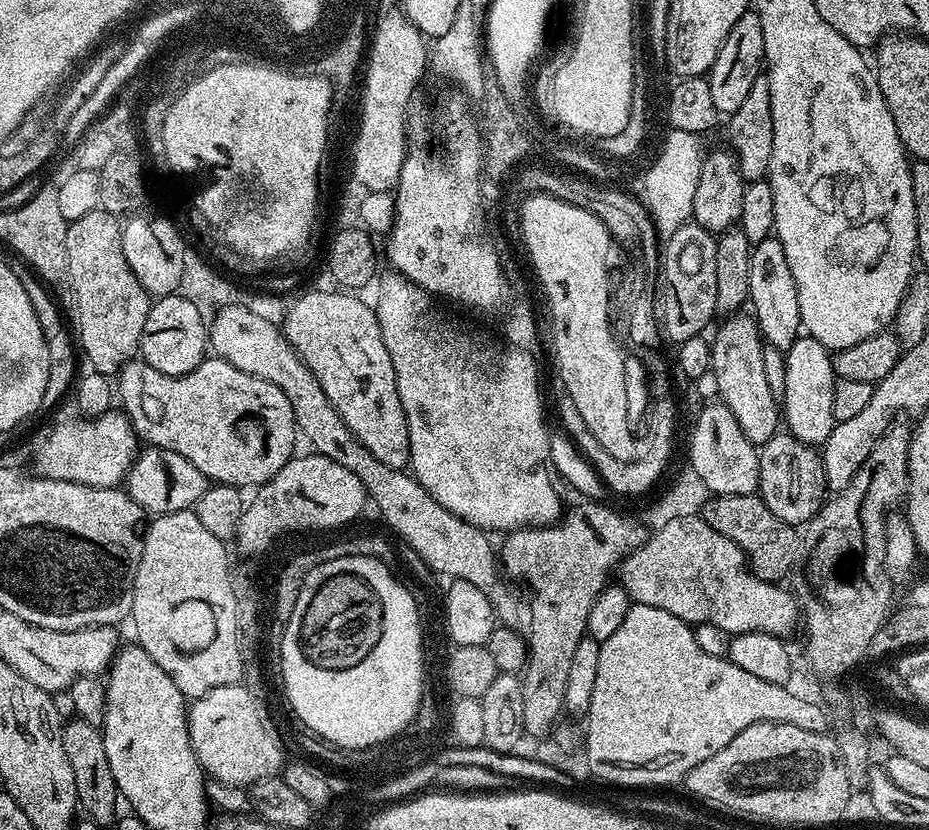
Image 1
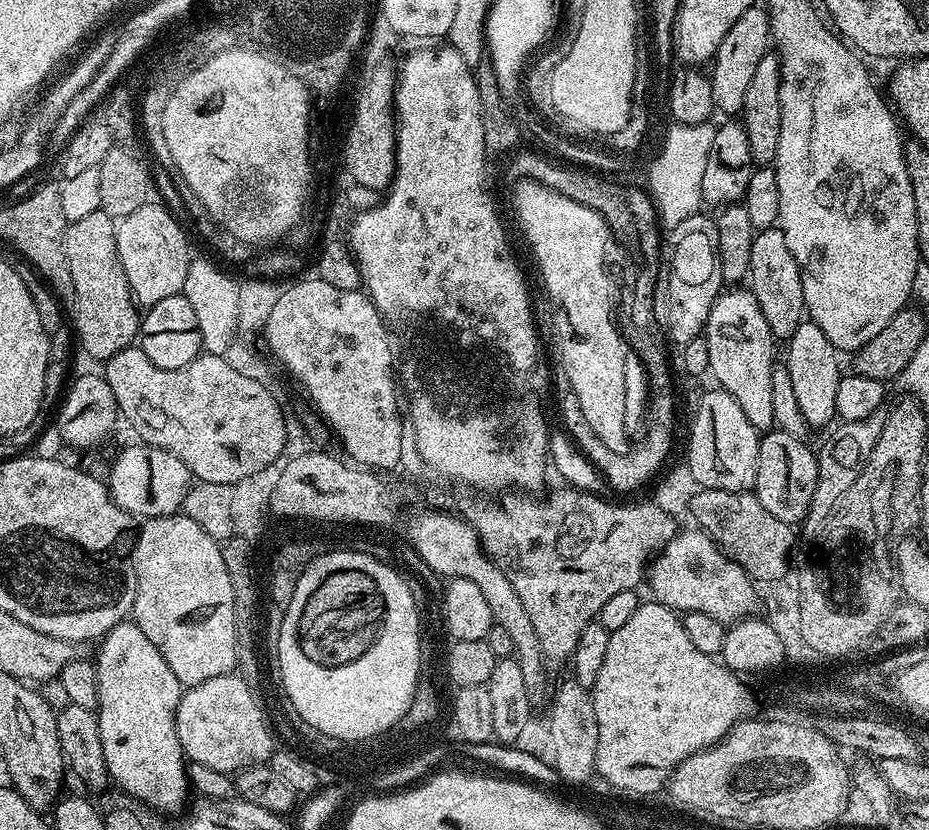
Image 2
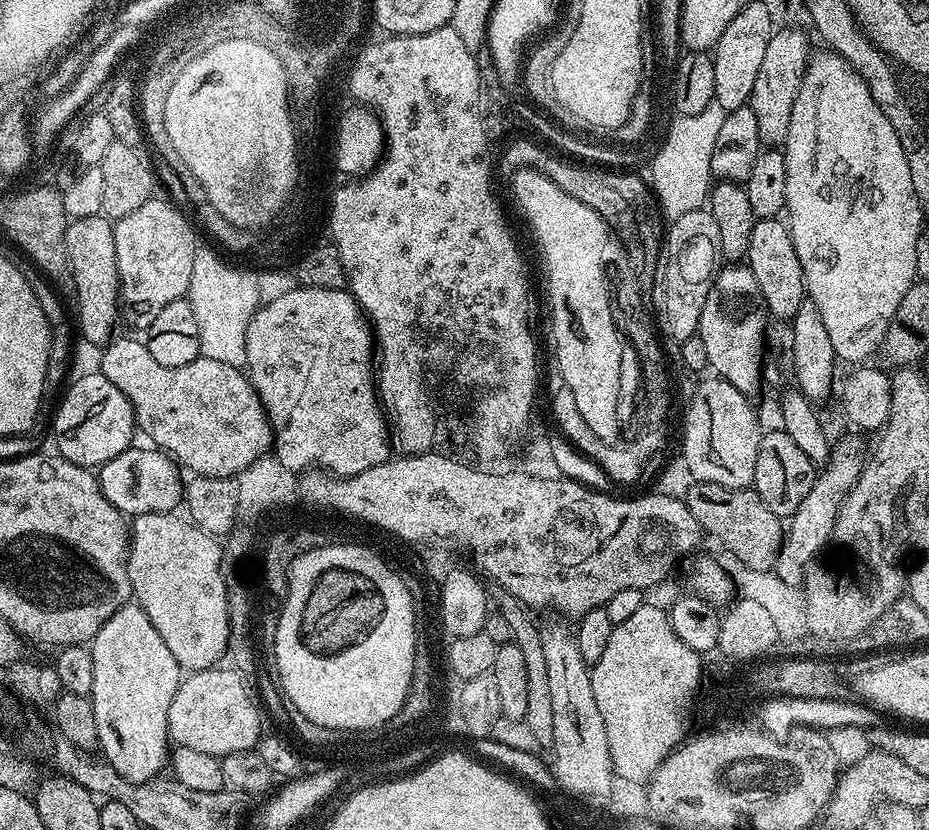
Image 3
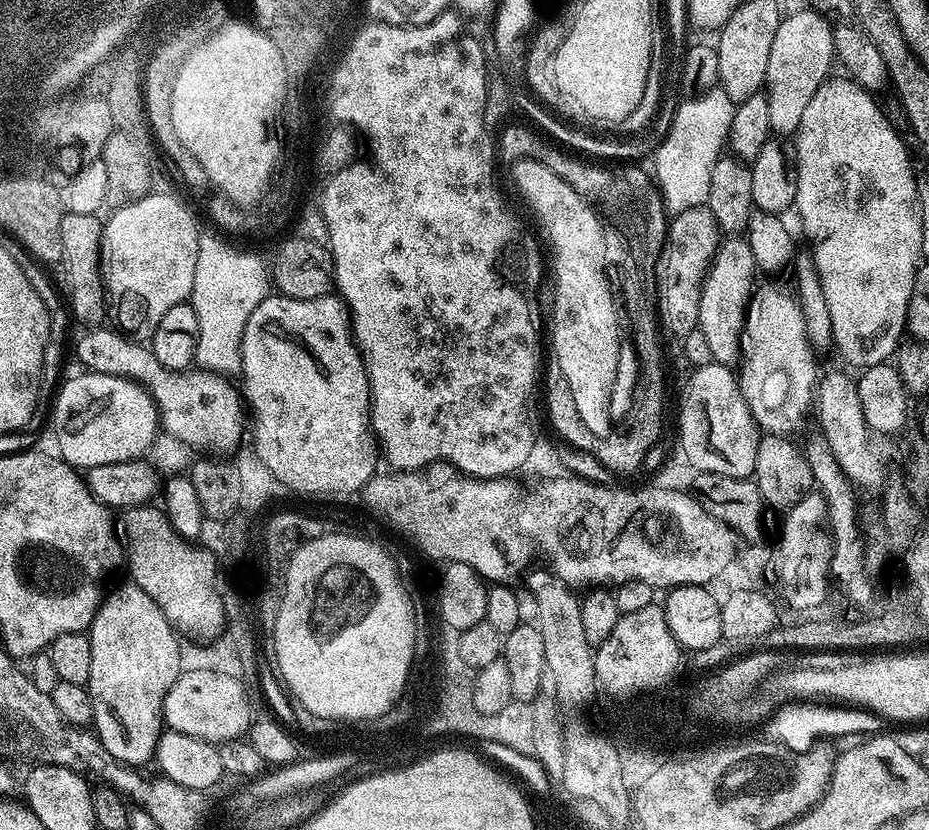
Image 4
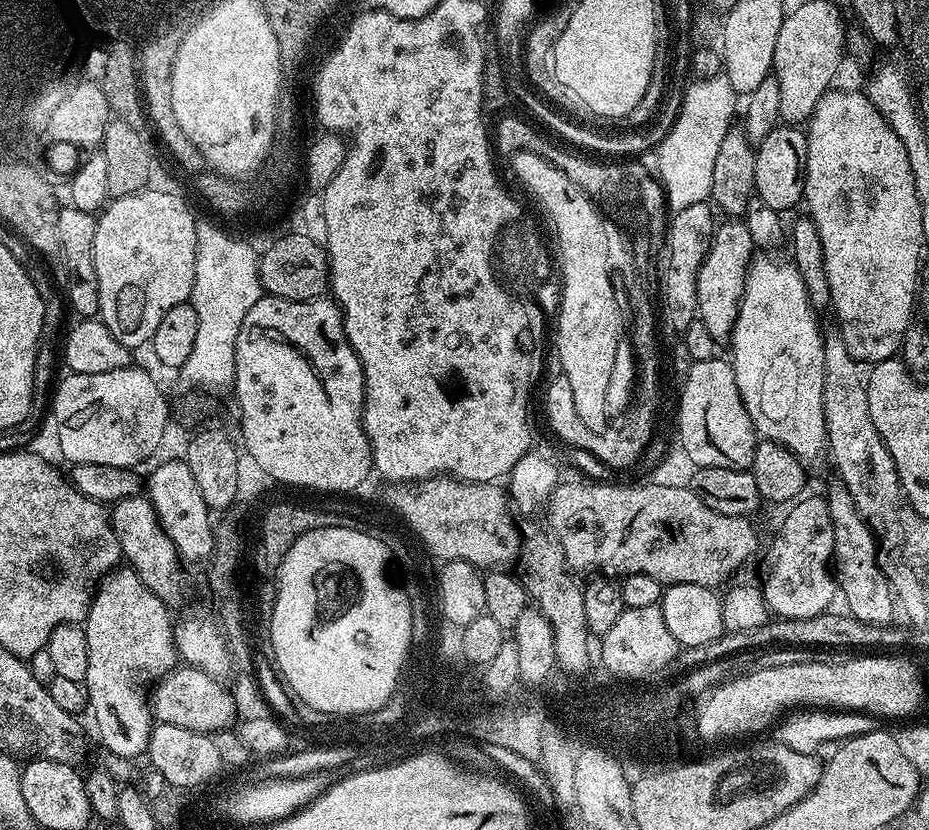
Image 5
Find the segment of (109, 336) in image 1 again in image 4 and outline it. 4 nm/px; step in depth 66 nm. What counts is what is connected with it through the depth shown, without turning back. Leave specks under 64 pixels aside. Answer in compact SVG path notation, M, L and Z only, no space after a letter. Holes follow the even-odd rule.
M65 212L62 218L62 269L68 275L66 300L71 315L88 324L84 326L100 326L106 320L104 277L100 274L100 239L103 233L104 225L99 215Z

